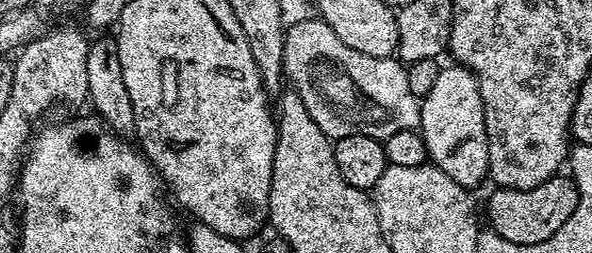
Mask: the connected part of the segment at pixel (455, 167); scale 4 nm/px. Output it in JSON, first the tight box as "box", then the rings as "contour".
{"box":[420,67,489,190],"contour":[[[442,67],[431,94],[420,101],[421,127],[425,150],[431,164],[453,179],[459,186],[473,190],[489,175],[487,130],[483,114],[483,98],[479,94],[477,77],[468,68]]]}

